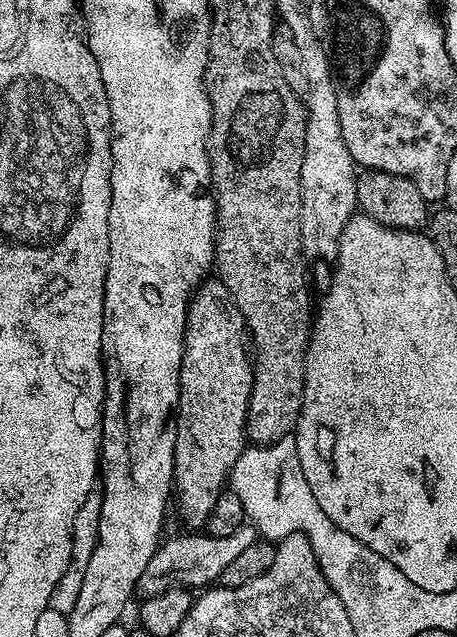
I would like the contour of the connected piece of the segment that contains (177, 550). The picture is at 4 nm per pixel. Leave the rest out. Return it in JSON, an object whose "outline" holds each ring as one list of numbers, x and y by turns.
{"outline":[[244,524,232,532,232,536,212,538,205,532,182,532,179,538,167,537,159,545,154,555,146,560,144,572,138,575,136,594,139,599,145,600,152,596,160,596,169,586,185,586,206,588,218,582,220,572,224,572,227,564,235,558,248,544,256,540,256,531,250,524]]}

